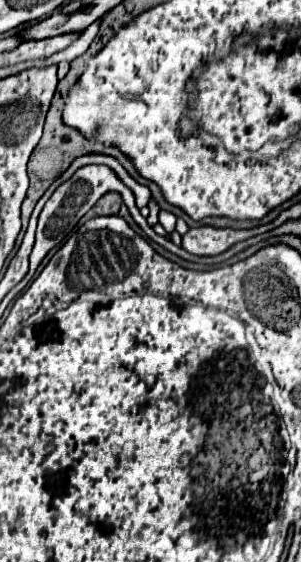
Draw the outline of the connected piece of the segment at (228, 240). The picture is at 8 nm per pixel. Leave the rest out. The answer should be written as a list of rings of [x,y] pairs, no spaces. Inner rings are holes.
[[[198,227],[190,229],[182,237],[182,247],[198,257],[212,257],[228,251],[238,241],[246,241],[254,235],[262,233],[262,227],[250,231],[234,231],[234,229],[212,229],[212,227]]]

